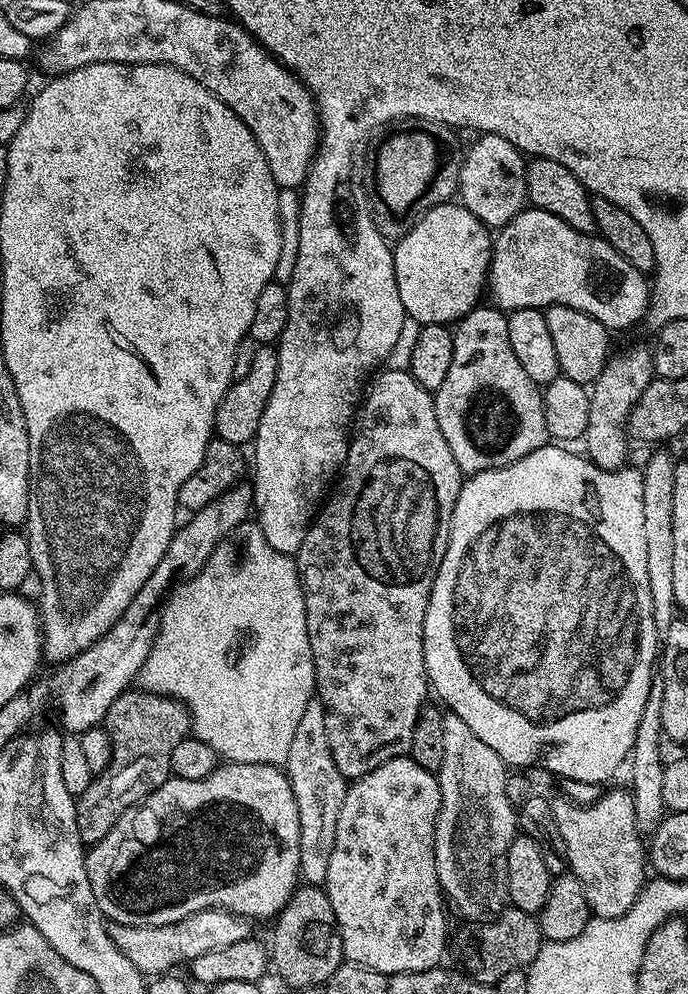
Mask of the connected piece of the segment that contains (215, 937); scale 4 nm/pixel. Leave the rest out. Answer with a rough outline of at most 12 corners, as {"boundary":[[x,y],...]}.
{"boundary":[[219,908],[166,926],[112,924],[114,946],[145,977],[249,939]]}

